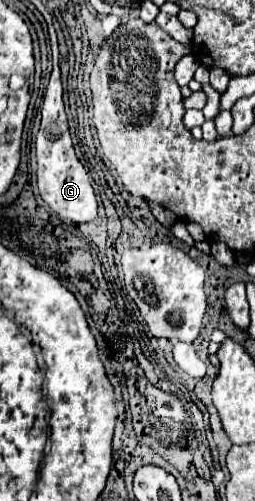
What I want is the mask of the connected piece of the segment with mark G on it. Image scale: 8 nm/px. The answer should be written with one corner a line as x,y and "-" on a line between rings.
53,68
53,74
49,78
49,84
47,84
47,90
43,96
41,128
35,138
37,166
39,166
37,168
37,184
39,184
39,194
41,194
43,202
61,220
71,220
71,222
79,224
79,222
89,222
89,220
97,218
97,200
95,200
89,172
83,168
83,164
75,156
61,96
63,96
63,88
61,88
59,68

